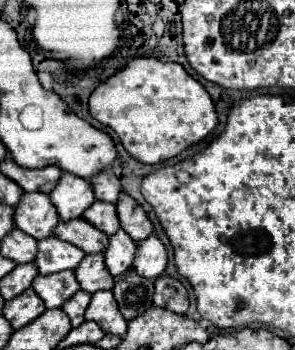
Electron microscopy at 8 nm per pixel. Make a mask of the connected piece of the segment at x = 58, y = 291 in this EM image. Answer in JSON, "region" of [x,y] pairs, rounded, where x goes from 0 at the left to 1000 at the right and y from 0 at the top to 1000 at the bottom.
{"region":[[[217,771],[163,789],[129,783],[108,806],[108,823],[142,851],[156,880],[203,880],[231,851],[244,851],[271,829],[271,811],[244,771]]]}

